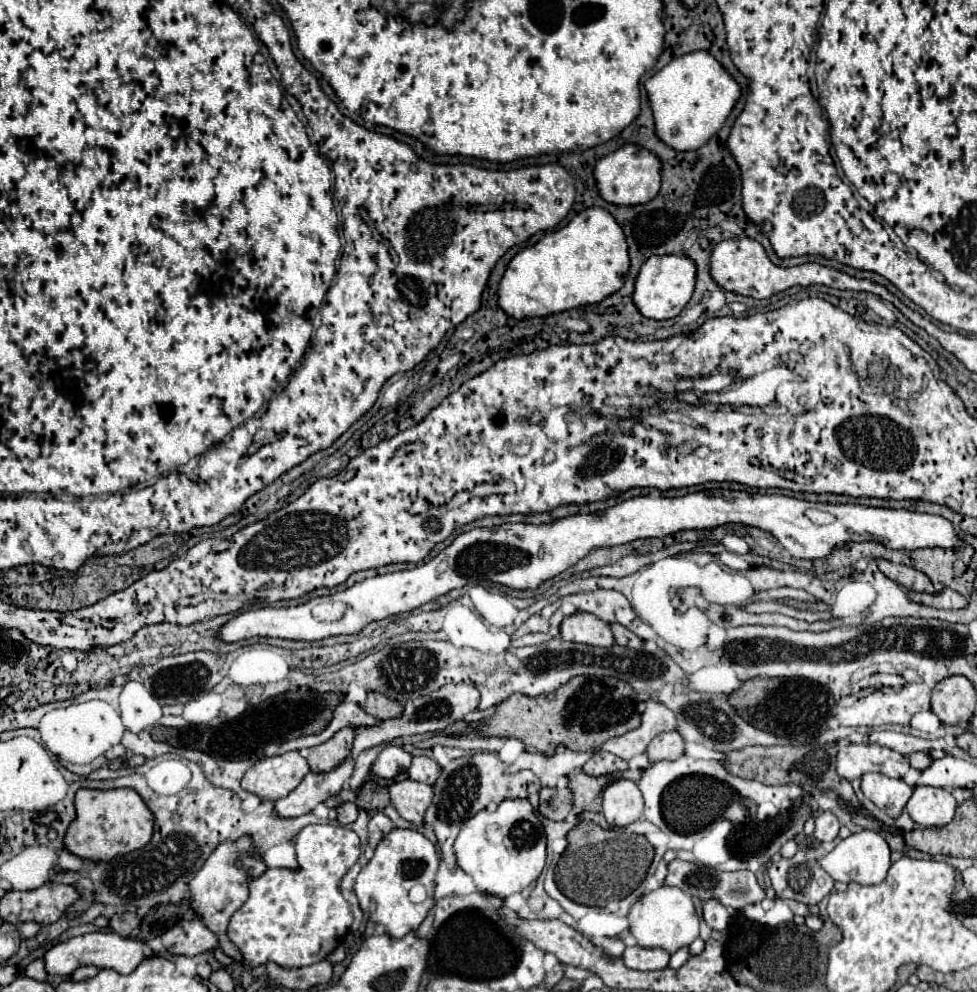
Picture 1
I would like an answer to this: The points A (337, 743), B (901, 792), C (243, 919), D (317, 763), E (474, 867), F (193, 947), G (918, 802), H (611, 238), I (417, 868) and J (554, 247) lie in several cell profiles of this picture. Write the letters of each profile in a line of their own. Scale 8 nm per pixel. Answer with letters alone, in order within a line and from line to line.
A D
B
C
E
F
G
H J
I

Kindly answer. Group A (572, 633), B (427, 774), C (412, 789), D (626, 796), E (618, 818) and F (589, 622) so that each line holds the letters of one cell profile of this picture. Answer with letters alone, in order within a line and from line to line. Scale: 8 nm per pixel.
A F
B
C
D E

